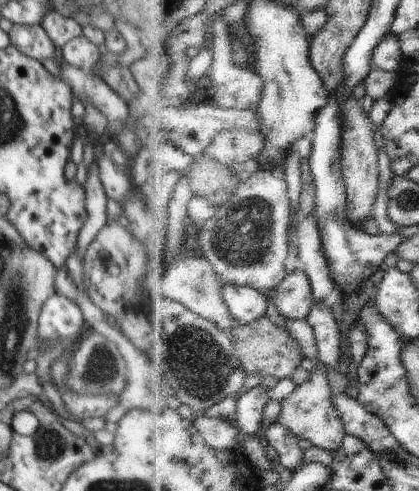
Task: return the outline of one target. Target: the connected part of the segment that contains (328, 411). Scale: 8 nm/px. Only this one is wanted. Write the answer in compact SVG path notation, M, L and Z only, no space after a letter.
M319 362L311 373L310 378L303 382L290 398L281 403L283 408L279 419L301 439L309 439L313 445L337 453L342 449L348 433L346 423L334 400L328 365Z

